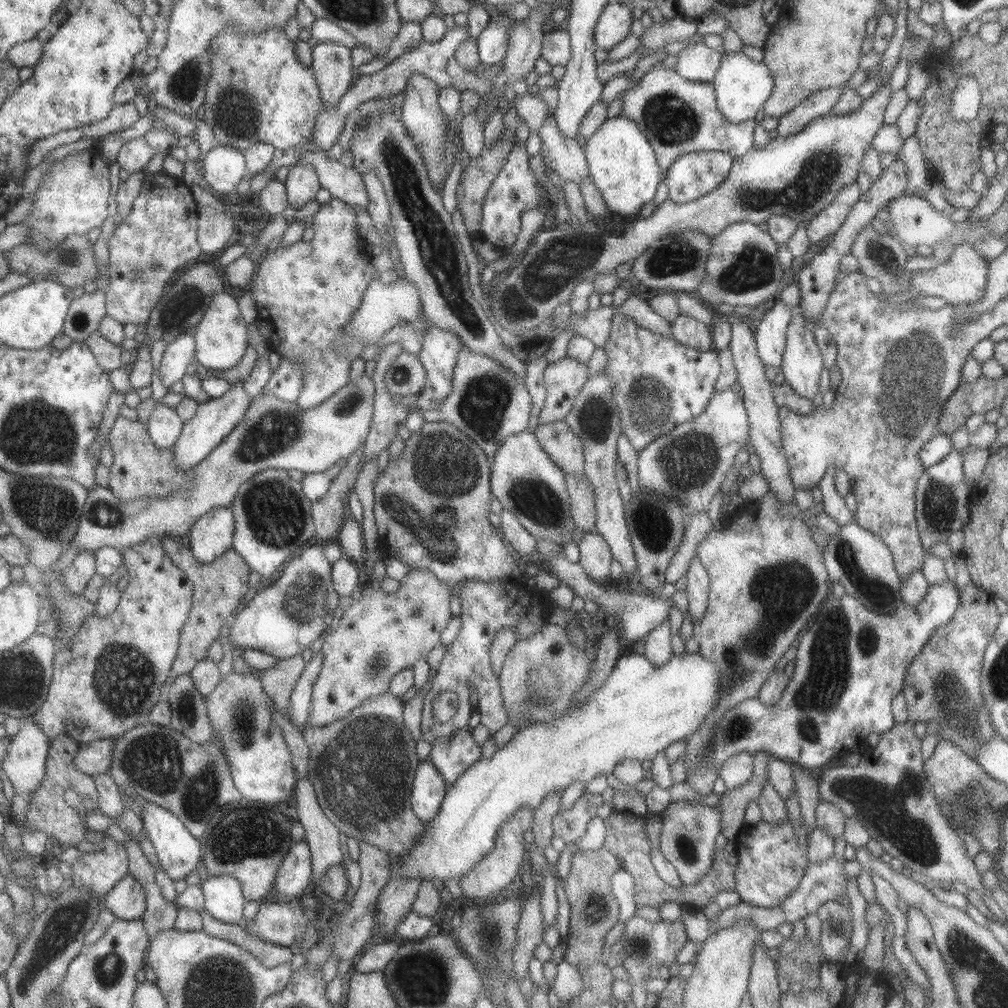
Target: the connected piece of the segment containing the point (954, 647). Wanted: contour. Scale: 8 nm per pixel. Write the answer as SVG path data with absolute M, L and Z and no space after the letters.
M974 583L959 591L959 606L954 617L937 628L908 667L901 693L912 723L938 723L943 740L948 740L965 755L974 758L974 751L997 736L982 694L982 665L986 647L1001 620L994 596Z

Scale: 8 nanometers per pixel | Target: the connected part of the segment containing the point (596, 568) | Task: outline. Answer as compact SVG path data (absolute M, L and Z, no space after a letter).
M585 532L577 546L580 553L579 563L586 574L596 583L606 580L606 576L610 575L613 554L602 536L595 532Z

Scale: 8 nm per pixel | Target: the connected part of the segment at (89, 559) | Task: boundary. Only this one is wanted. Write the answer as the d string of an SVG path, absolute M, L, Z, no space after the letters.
M94 551L80 552L72 565L62 574L67 587L74 594L84 594L89 582L99 573L97 565L97 556Z

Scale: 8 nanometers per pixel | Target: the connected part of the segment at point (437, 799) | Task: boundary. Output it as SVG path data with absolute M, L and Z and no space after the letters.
M430 760L421 761L413 786L413 809L423 821L434 820L449 795L450 784Z

